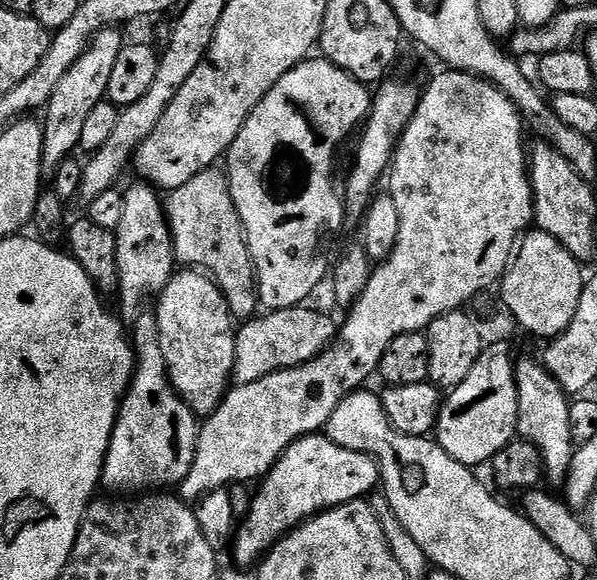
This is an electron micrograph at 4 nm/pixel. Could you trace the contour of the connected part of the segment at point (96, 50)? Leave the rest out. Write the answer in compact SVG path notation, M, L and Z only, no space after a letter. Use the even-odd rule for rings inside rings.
M115 27L100 30L83 51L83 54L69 67L69 71L57 84L52 97L45 106L47 118L42 118L43 126L43 172L53 175L61 162L72 156L81 143L81 131L85 128L85 118L89 111L97 107L97 103L105 100L109 87L109 75L113 72L113 63L117 63L117 55L125 44L125 38Z

